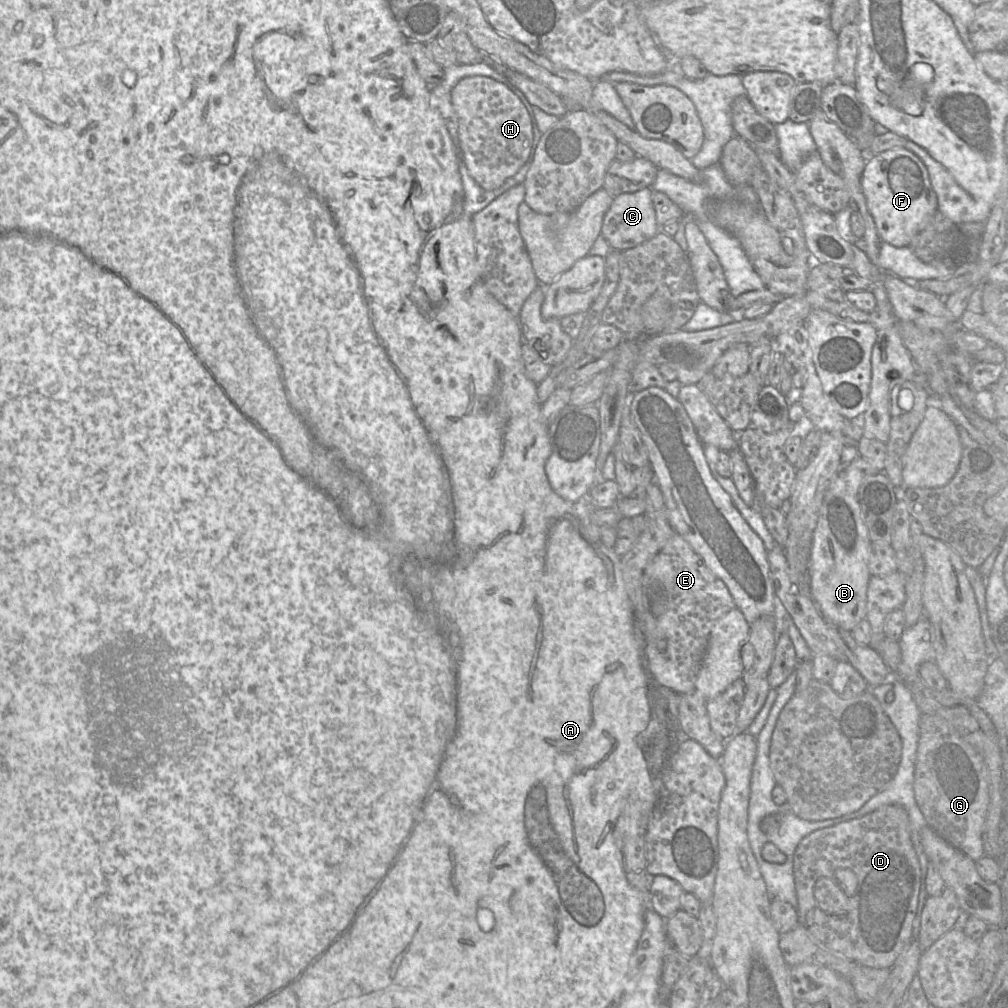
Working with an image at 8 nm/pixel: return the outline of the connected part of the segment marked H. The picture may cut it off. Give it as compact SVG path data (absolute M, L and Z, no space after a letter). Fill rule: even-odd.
M485 76L462 78L451 91L458 119L458 151L475 182L487 191L500 187L527 162L534 140L532 119L519 97Z

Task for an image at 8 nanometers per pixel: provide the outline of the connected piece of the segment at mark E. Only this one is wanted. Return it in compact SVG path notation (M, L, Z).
M675 533L645 567L640 589L641 599L633 607L636 628L643 639L647 669L659 685L676 694L694 691L712 627L719 618L736 607L727 586L706 567L683 537Z

